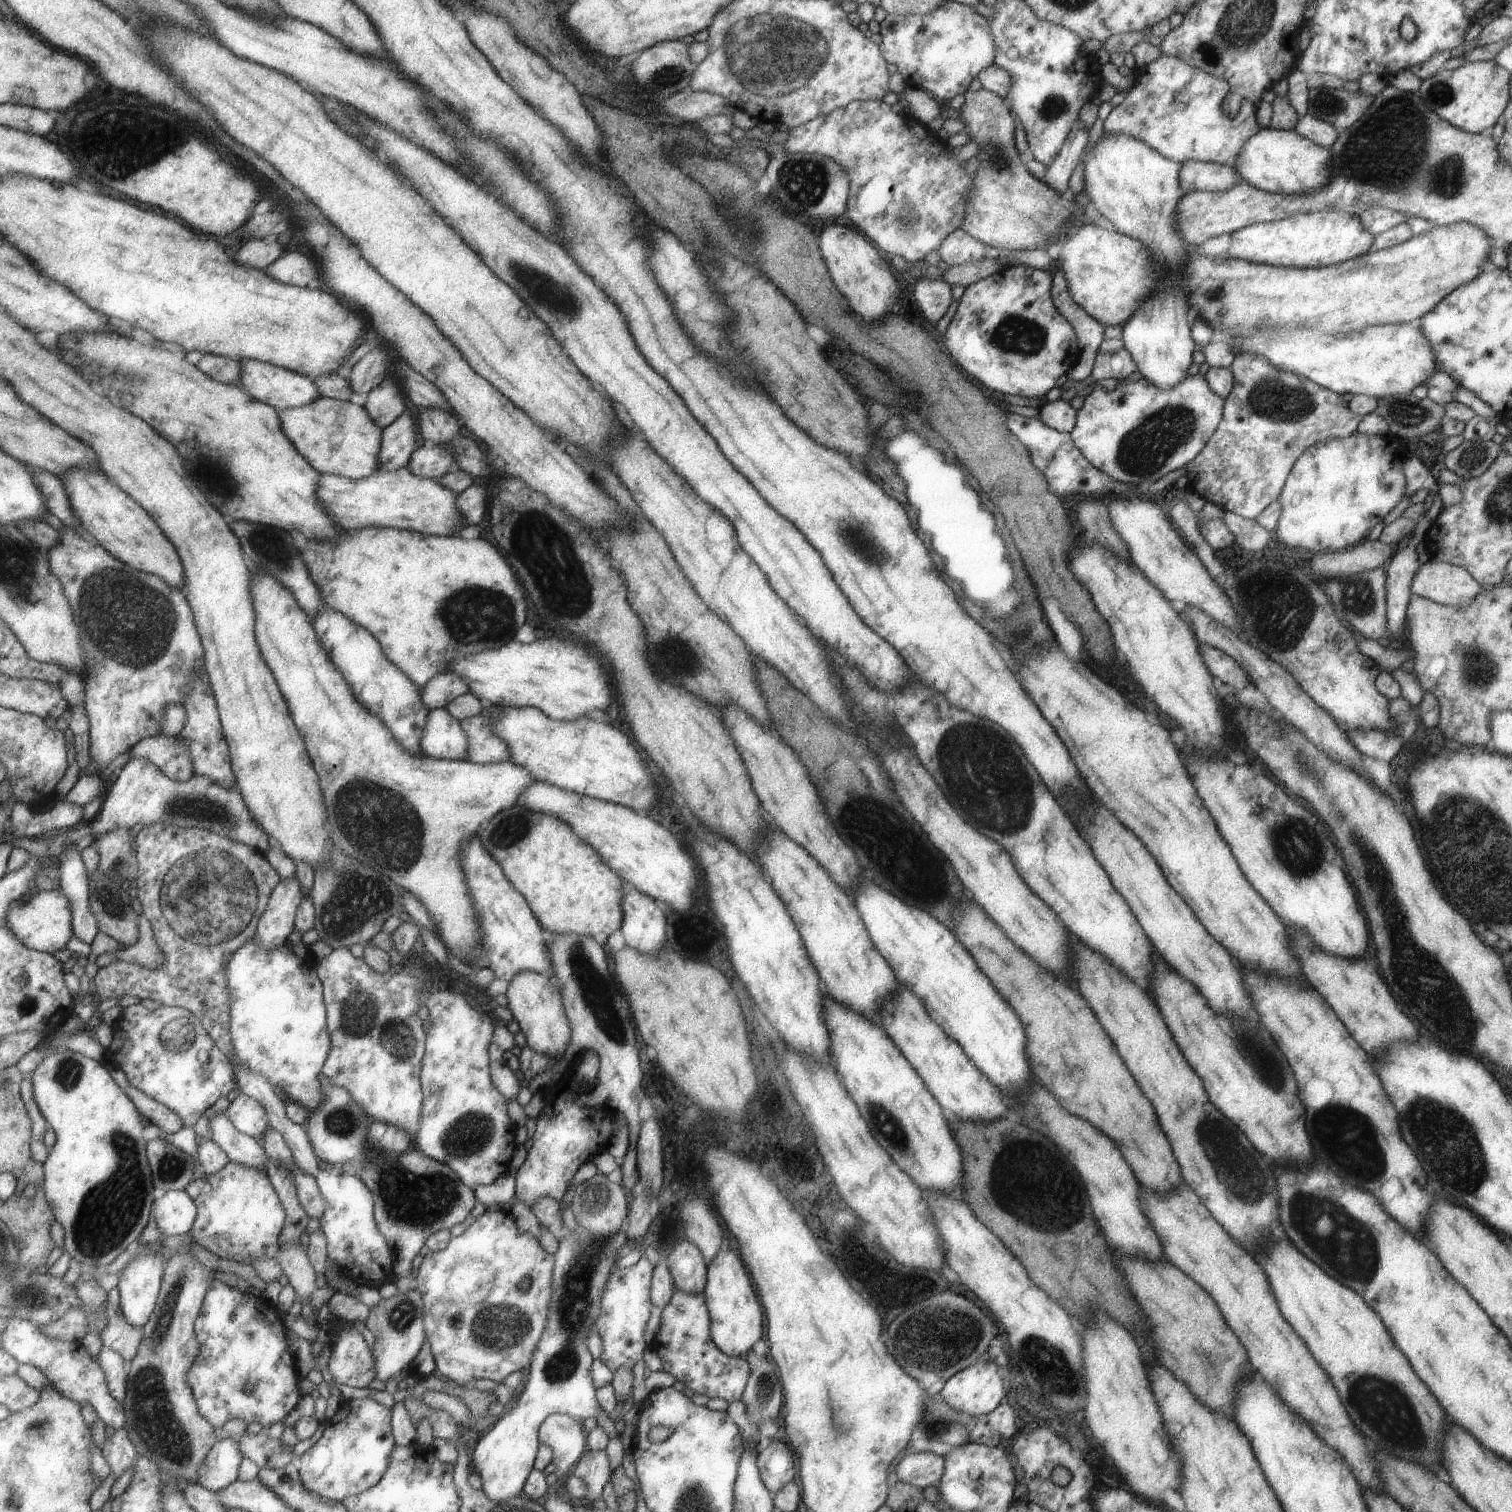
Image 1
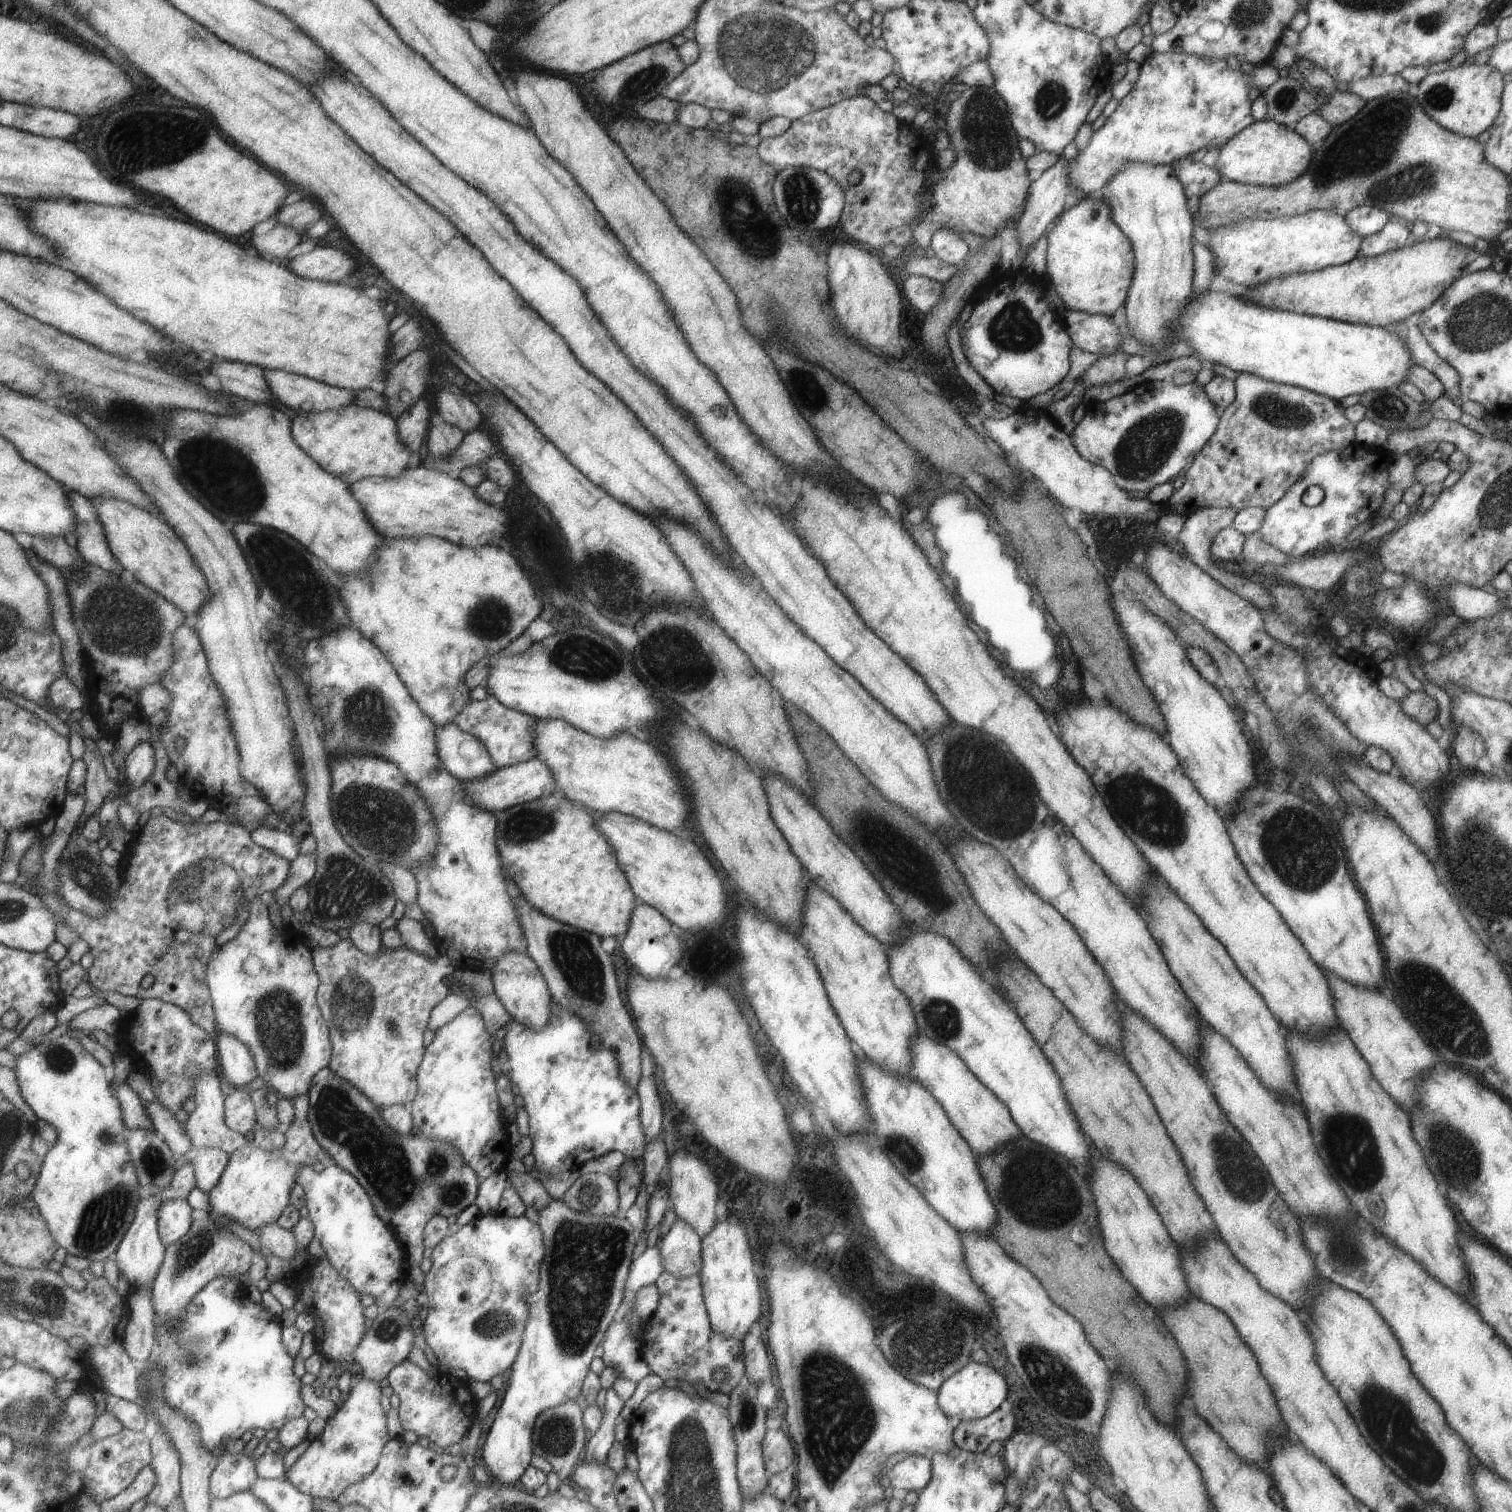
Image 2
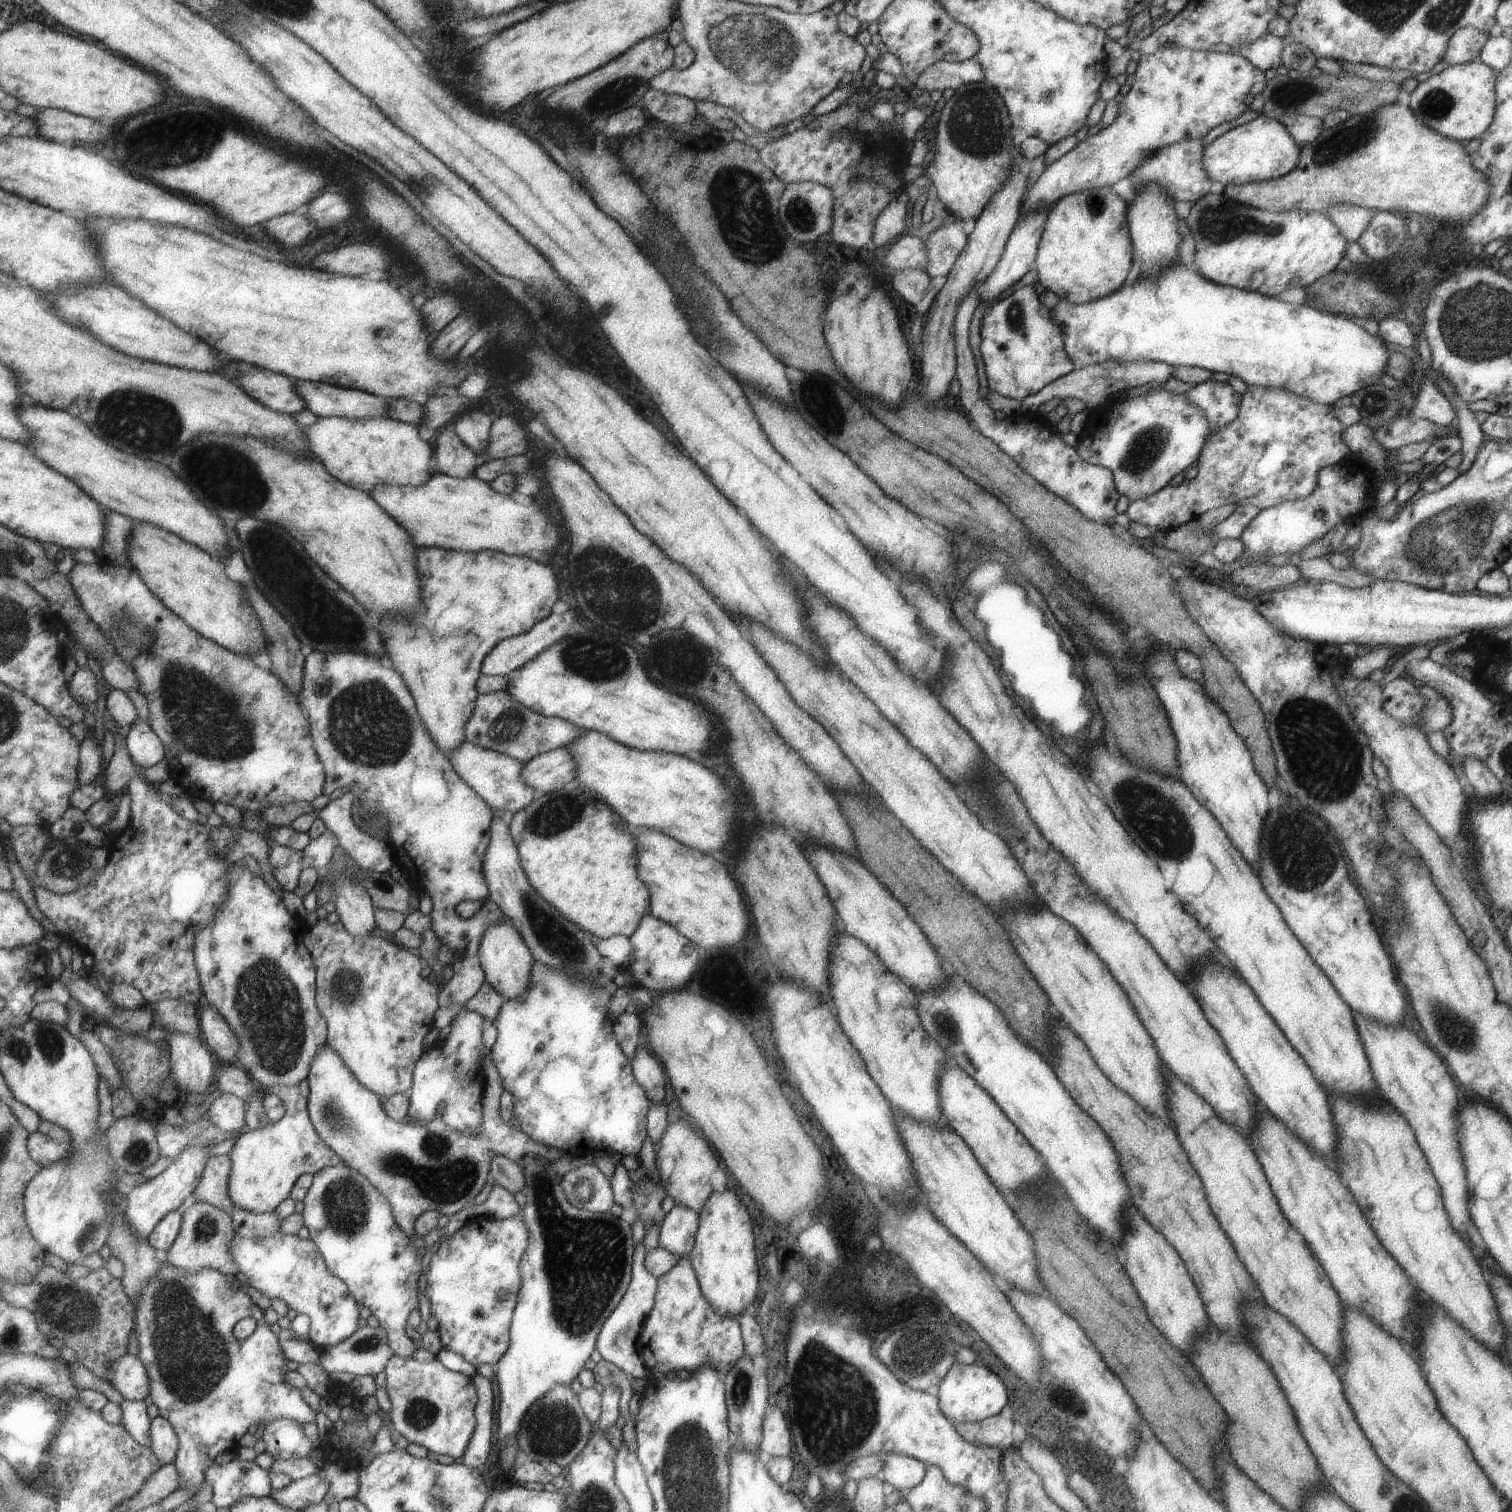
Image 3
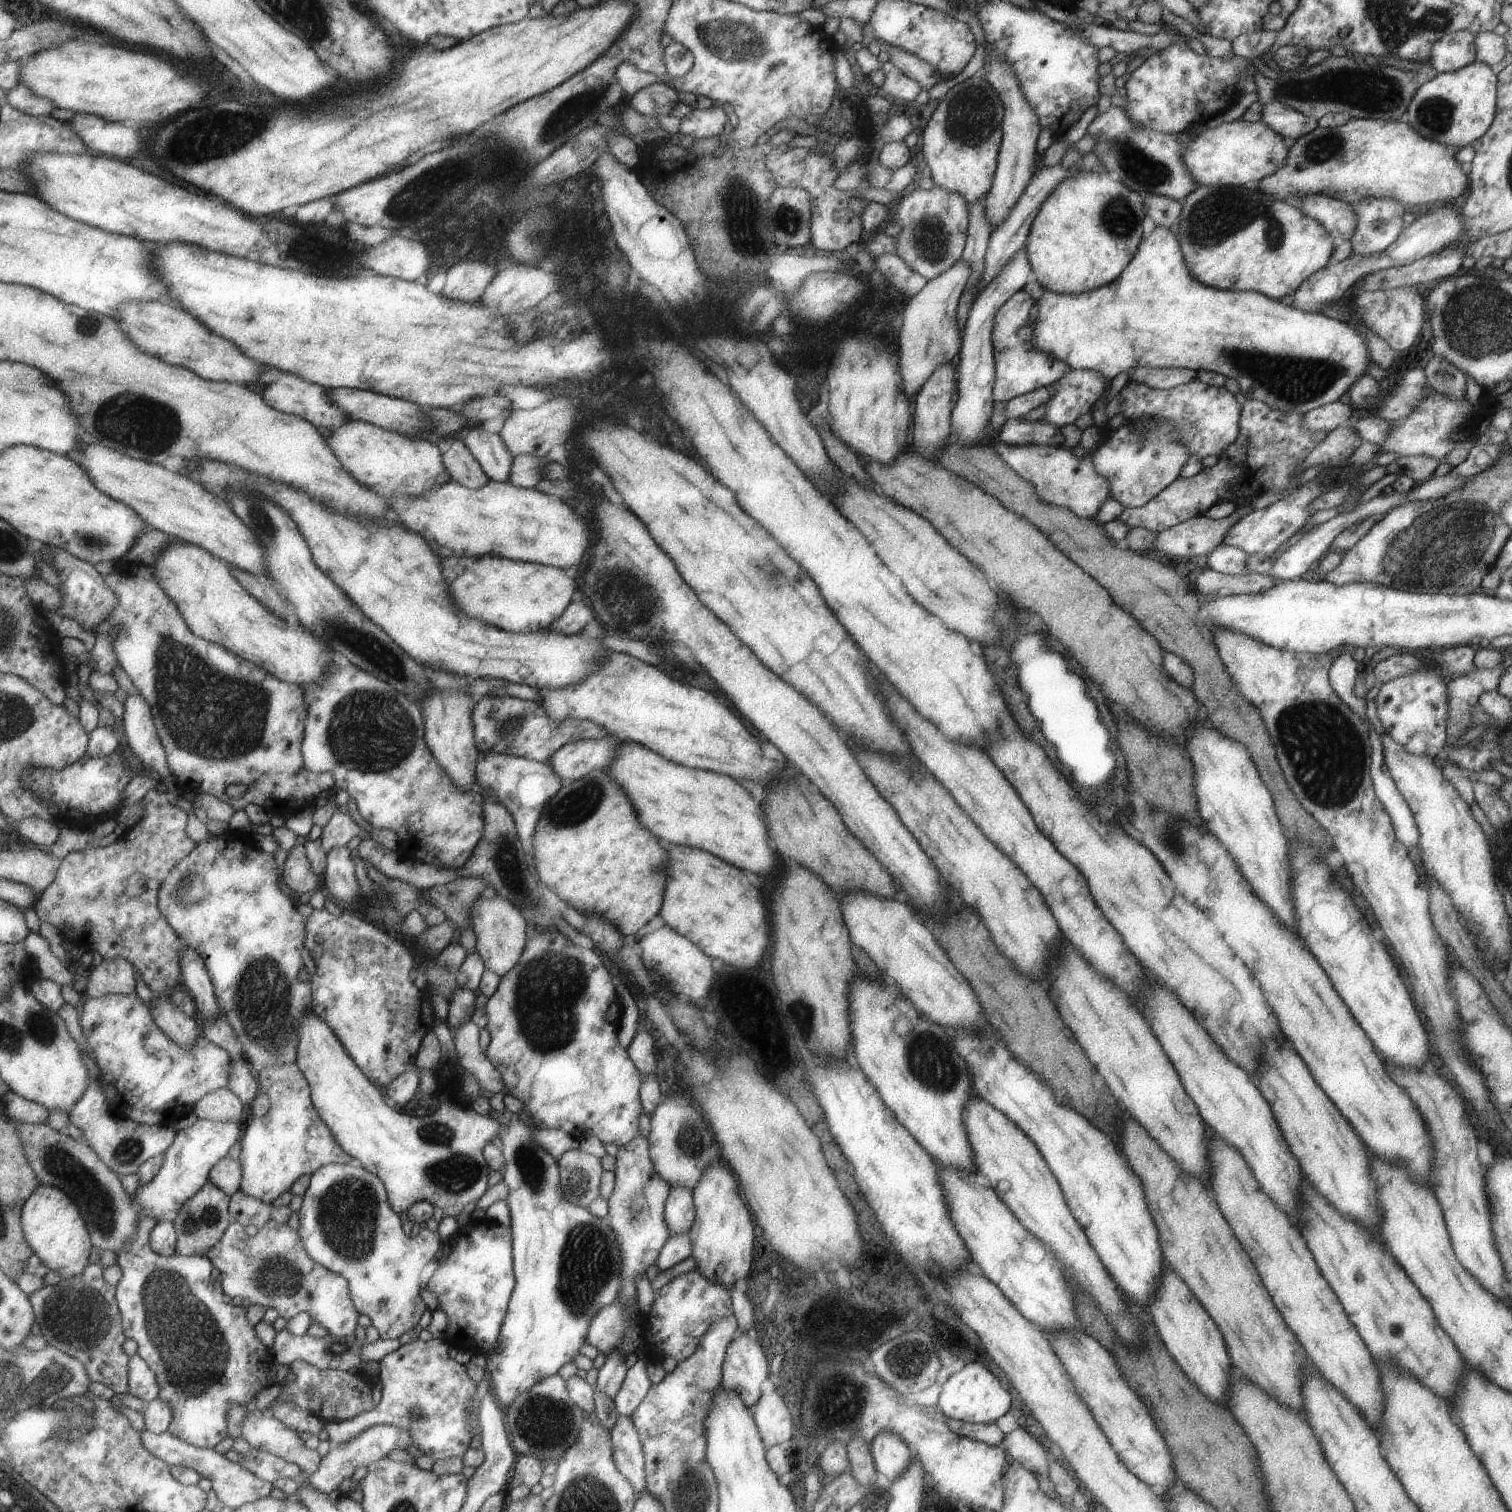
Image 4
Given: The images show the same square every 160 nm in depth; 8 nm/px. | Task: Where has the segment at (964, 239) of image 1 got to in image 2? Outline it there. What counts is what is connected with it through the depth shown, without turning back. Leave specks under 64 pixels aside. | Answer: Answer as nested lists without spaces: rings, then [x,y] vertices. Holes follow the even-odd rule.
[[[941,228],[930,236],[930,249],[934,256],[944,263],[958,265],[966,258],[967,244],[961,239],[957,232]]]

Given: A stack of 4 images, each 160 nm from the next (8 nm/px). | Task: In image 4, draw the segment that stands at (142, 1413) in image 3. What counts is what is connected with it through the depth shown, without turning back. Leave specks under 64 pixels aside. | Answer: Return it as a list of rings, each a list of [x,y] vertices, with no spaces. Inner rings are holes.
[[[145,1428],[141,1431],[144,1445],[156,1456],[161,1457],[170,1465],[183,1465],[201,1474],[202,1478],[211,1480],[214,1492],[220,1502],[233,1511],[241,1505],[255,1502],[256,1500],[268,1497],[274,1488],[274,1483],[260,1479],[241,1463],[232,1462],[225,1455],[216,1452],[214,1449],[202,1449],[190,1445],[188,1442],[177,1438],[170,1430],[156,1435]]]

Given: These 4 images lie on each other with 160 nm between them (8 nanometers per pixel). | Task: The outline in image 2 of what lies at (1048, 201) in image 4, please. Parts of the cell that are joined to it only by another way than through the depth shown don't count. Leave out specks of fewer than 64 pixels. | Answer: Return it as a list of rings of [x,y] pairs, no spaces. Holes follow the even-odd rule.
[[[1098,195],[1084,196],[1060,215],[1046,236],[1046,282],[1054,287],[1066,309],[1113,316],[1113,312],[1124,304],[1133,276],[1134,252],[1129,239],[1113,224],[1110,208]]]

